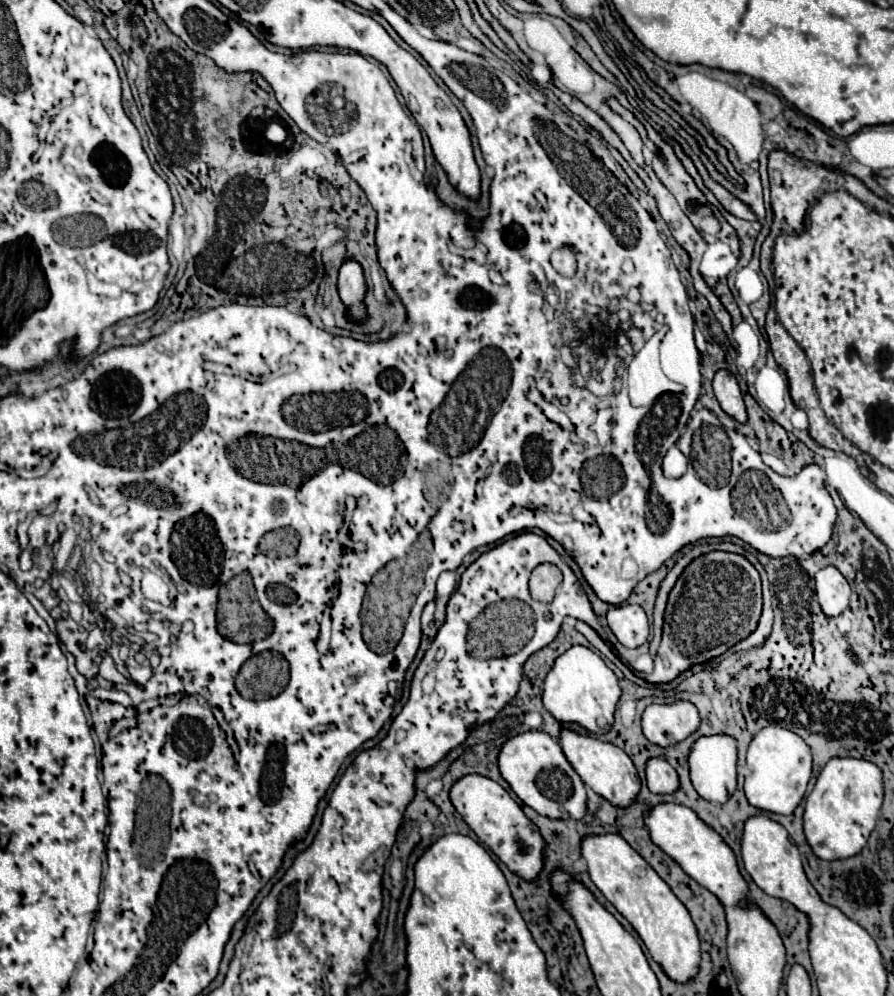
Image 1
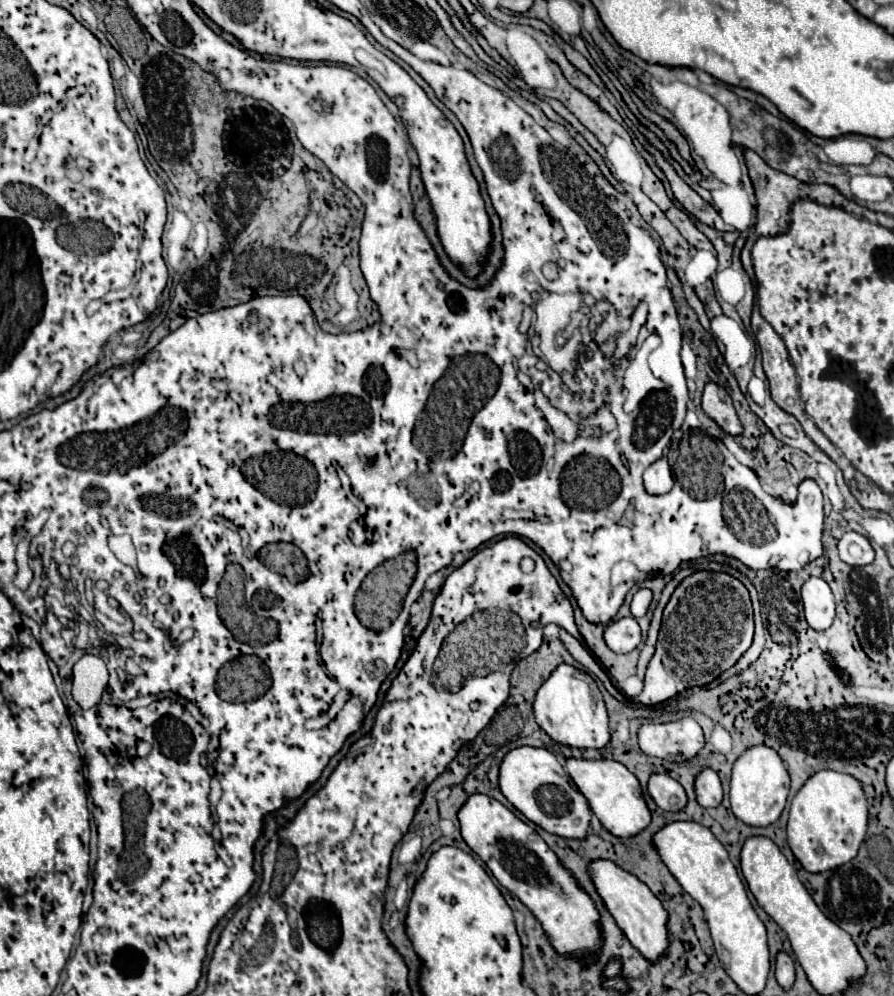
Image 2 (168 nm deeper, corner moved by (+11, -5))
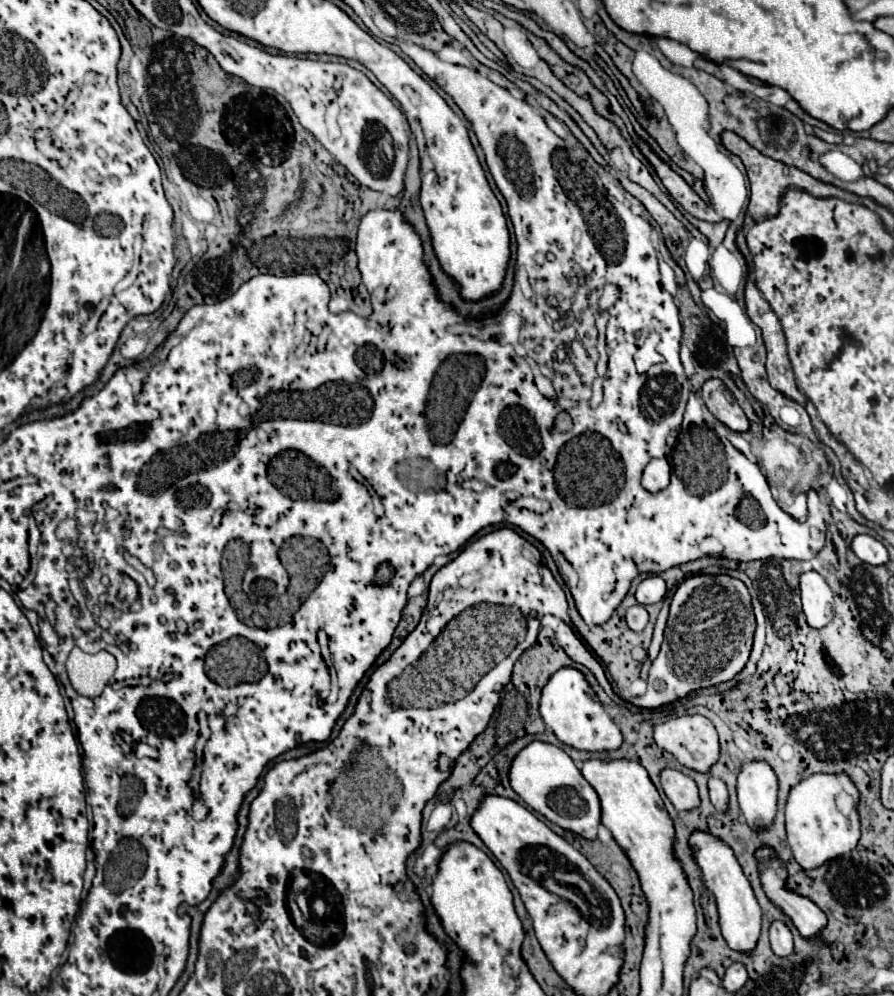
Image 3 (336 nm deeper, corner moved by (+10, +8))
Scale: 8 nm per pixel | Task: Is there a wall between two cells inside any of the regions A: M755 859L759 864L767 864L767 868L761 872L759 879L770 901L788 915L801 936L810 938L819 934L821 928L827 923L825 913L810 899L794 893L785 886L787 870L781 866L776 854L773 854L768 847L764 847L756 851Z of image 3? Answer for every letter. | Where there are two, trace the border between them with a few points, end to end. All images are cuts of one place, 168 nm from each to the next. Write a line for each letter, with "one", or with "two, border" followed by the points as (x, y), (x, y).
A: one

